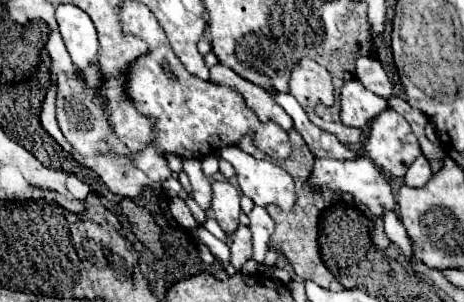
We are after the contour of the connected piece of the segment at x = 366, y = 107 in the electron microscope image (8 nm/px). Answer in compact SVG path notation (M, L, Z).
M359 79L345 81L341 89L341 123L347 127L365 127L373 113L387 109L387 101L363 87Z

